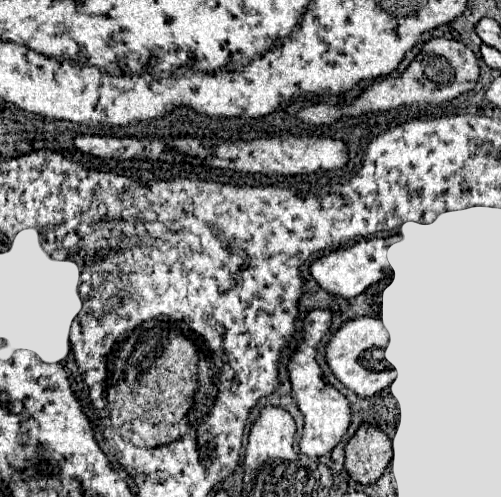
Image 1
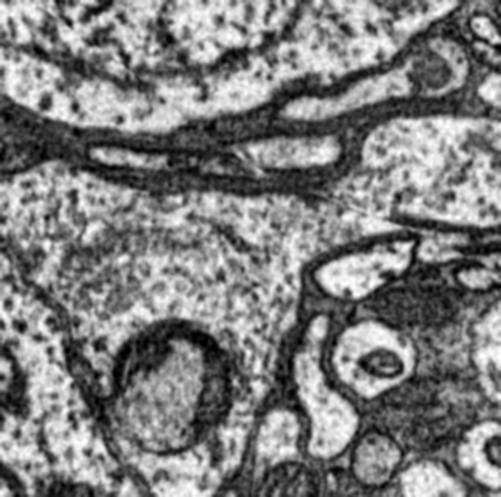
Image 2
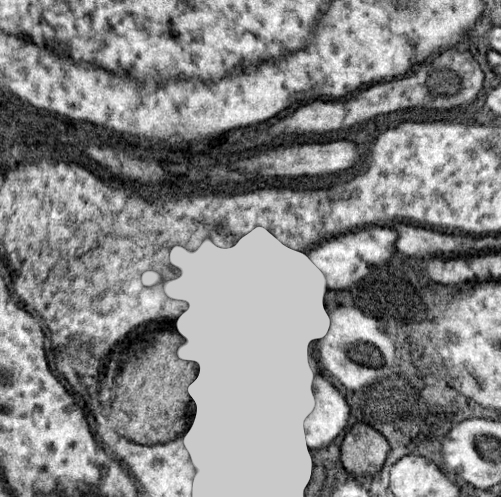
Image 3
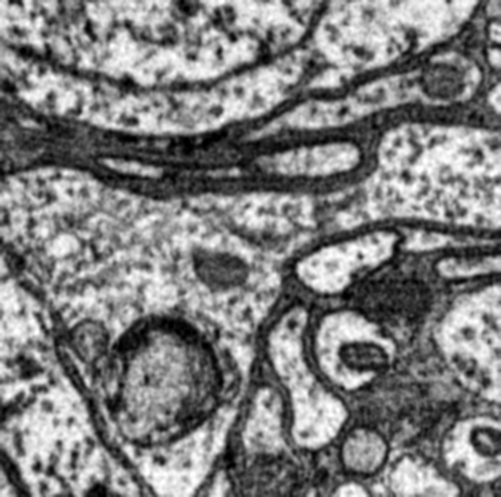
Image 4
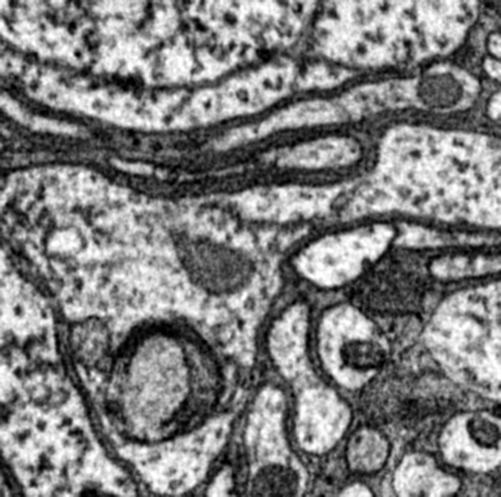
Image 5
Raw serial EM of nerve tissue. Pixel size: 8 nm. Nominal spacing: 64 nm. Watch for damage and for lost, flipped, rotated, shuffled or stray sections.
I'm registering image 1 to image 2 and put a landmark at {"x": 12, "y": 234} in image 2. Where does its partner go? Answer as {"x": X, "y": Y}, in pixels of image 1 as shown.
{"x": 3, "y": 229}

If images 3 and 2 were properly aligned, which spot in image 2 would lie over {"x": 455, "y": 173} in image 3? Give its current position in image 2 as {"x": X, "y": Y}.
{"x": 453, "y": 170}

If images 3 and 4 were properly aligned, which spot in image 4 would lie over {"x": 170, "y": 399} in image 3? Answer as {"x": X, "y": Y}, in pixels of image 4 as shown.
{"x": 170, "y": 400}

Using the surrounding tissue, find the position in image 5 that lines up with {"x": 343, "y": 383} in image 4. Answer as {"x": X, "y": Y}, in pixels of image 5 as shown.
{"x": 349, "y": 385}

